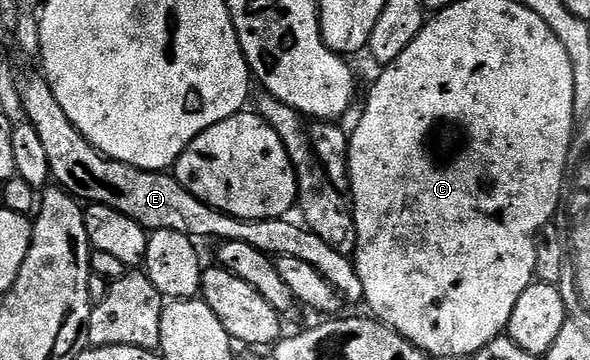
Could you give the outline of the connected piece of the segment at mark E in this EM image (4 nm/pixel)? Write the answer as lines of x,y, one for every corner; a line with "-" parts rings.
20,76
17,77
16,84
18,94
21,96
22,106
25,108
27,122
34,128
34,132
38,132
38,137
42,139
42,145
44,151
46,151
46,157
50,159
52,182
59,189
72,195
73,198
84,204
114,208
114,212
122,212
122,216
130,216
130,220
134,220
149,232
153,230
173,230
174,232
182,232
193,240
216,238
217,243
239,240
242,244
250,244
253,248
258,248
258,252
269,255
276,260
281,258
302,260
305,264
310,264
310,268
314,268
314,272
318,272
318,276
326,279
337,290
345,303
363,303
362,280
358,280
355,261
351,257
336,251
330,244
326,244
311,230
300,224
295,226
294,223
288,222
287,217
263,218
262,220
235,218
226,212
214,209
213,206
206,205
202,200
198,200
198,196
194,196
186,188
182,188
182,184
171,173
162,170
134,168
130,164
122,164
113,158
106,158
102,151
94,148
94,144
90,144
90,140
86,140
86,136
82,136
82,132
78,132
78,128
74,128
74,124
70,124
70,119
66,116
66,112
62,112
62,107
59,106
54,92
50,92
50,84
46,79
42,76
36,76
36,78

